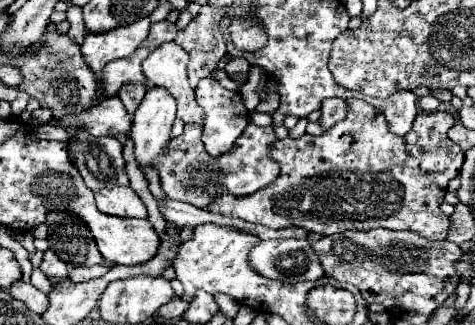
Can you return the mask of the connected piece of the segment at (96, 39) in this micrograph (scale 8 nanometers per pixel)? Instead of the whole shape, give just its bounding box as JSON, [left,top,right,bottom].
[81,18,151,78]

